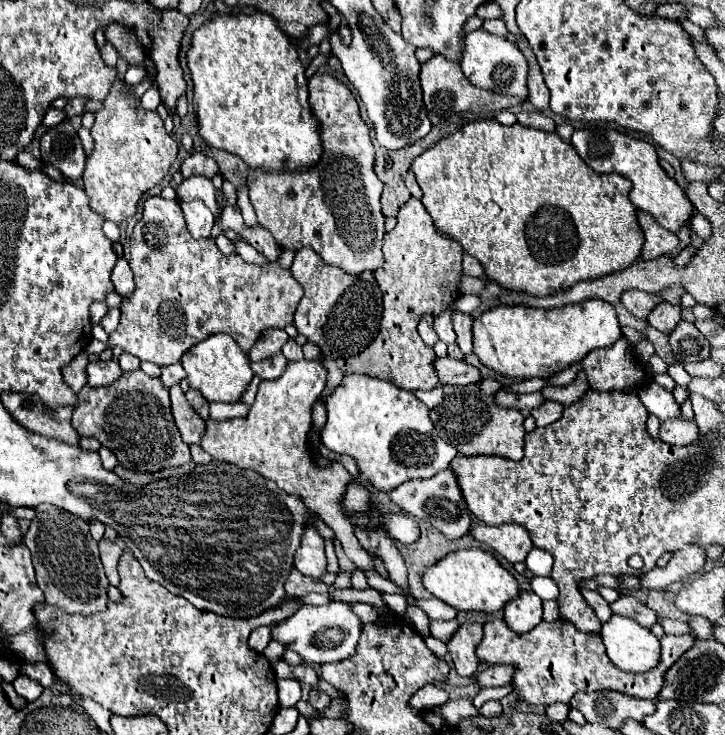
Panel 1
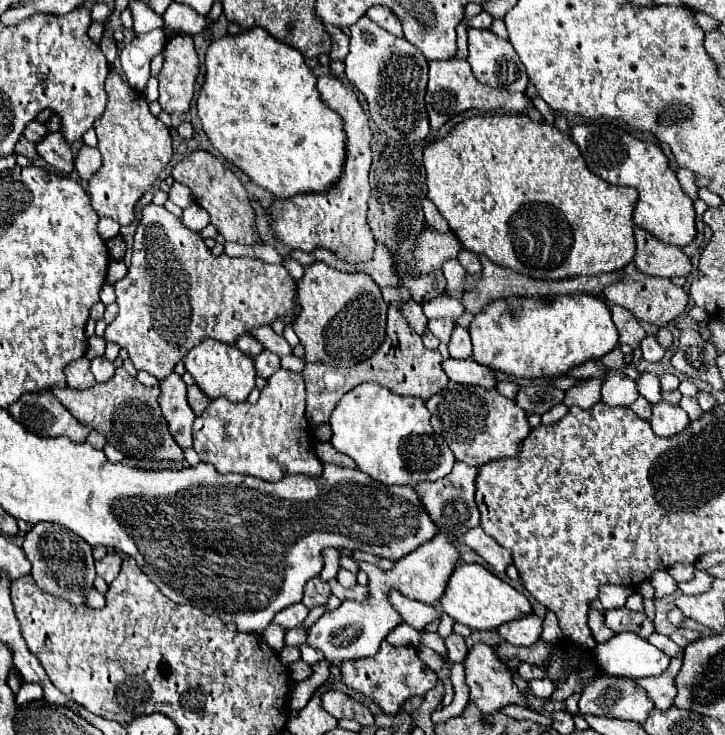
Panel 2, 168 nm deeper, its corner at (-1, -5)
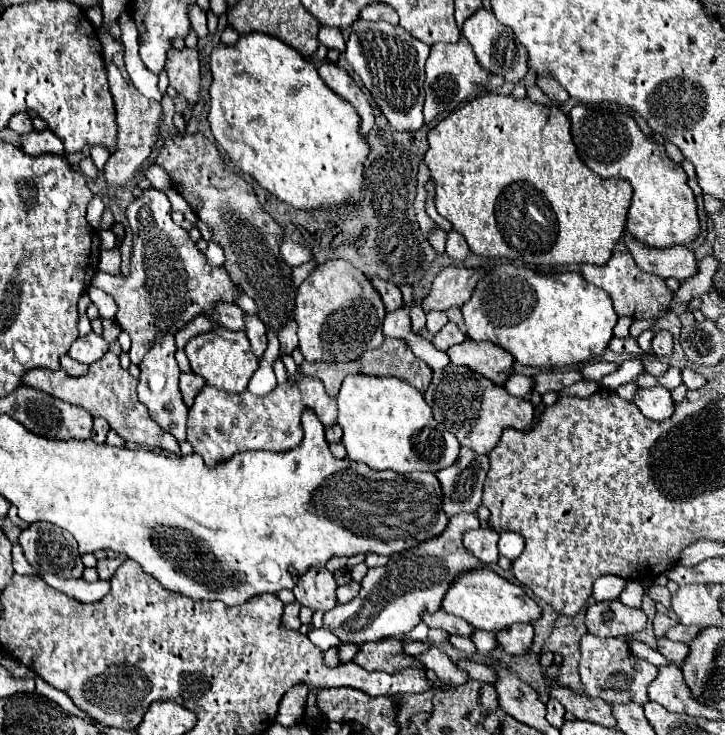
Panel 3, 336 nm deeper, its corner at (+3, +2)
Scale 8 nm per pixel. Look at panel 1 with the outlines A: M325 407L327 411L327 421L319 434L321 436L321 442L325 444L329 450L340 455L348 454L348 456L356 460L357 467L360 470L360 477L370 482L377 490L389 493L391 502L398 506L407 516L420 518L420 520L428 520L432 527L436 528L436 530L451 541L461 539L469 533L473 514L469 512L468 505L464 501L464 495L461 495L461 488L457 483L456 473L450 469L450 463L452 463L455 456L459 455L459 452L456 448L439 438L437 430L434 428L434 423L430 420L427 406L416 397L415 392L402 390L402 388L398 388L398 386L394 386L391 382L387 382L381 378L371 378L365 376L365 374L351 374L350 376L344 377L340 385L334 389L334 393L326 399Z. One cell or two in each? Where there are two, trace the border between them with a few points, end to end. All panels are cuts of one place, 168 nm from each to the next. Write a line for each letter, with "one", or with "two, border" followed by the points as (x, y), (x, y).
A: two, border (449, 467), (441, 469), (427, 478), (408, 479), (388, 492)

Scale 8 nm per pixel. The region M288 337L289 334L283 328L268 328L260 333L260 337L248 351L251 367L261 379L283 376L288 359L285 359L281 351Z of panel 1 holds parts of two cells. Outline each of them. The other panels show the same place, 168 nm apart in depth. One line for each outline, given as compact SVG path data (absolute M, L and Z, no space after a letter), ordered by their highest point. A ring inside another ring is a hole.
M268 328L268 330L263 330L258 340L254 342L252 348L248 351L247 356L251 362L256 362L276 355L276 353L281 353L288 337L289 334L283 328Z
M276 353L263 360L251 362L251 367L261 379L275 379L283 376L287 363L288 359L285 359L281 353Z

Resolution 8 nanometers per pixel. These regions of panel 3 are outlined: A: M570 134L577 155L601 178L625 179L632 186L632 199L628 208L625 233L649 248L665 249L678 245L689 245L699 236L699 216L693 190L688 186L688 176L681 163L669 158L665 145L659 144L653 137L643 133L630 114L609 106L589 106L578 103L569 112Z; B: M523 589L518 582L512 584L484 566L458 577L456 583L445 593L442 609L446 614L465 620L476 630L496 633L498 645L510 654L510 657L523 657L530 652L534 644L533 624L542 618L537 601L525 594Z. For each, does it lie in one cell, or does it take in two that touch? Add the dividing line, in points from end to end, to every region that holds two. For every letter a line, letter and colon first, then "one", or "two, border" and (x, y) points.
A: one
B: two, border (532, 625), (514, 624), (496, 633)

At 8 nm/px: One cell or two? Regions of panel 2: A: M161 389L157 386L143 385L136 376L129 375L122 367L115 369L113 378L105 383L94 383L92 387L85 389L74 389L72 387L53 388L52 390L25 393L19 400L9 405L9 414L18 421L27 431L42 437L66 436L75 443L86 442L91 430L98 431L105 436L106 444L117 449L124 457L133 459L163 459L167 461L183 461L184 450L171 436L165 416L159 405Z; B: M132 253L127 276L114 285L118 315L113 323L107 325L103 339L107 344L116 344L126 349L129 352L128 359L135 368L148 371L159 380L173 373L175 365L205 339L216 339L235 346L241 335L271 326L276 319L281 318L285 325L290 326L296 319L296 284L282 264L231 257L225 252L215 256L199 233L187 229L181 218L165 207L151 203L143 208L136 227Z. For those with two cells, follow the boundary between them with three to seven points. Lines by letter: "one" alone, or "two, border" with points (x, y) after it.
A: two, border (52, 390), (62, 405), (81, 424), (88, 425), (92, 429)
B: one

